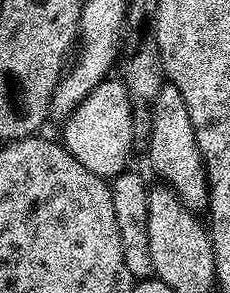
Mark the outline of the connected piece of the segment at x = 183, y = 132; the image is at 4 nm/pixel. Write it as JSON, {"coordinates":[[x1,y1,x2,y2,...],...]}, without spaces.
{"coordinates":[[169,81,159,88,159,96,153,101,153,119,151,120,151,140,147,151,149,162,158,174,160,181,170,186,183,200,188,210,201,212,209,204,209,184,205,181,205,168,199,152,199,144,195,140,195,132,191,128,191,120,187,116,187,104,183,104,183,96,179,88]]}

